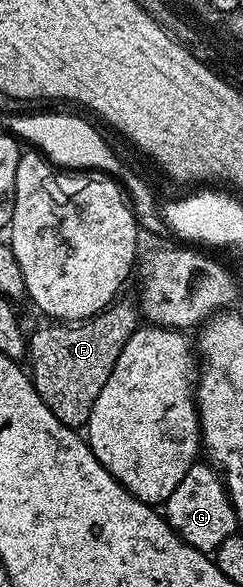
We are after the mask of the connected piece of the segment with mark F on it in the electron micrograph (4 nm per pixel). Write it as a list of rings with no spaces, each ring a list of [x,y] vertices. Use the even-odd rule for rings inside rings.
[[[116,300],[107,306],[102,313],[87,321],[78,323],[43,323],[39,330],[30,334],[27,343],[29,376],[35,384],[37,395],[69,428],[78,430],[86,426],[89,415],[93,411],[93,403],[97,403],[97,395],[101,395],[105,383],[109,383],[109,375],[113,375],[113,366],[125,351],[125,343],[133,336],[141,325],[141,314],[134,300]]]

